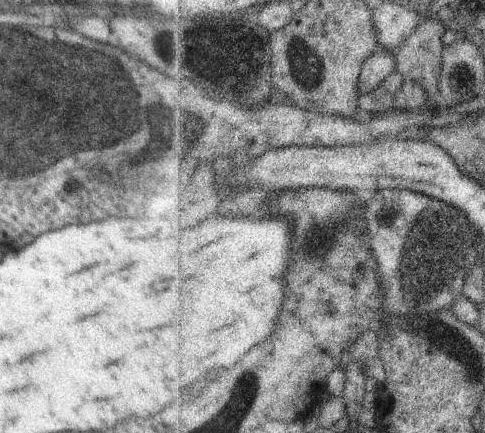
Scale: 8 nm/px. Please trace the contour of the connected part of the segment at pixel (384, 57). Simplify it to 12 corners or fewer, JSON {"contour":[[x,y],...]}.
{"contour":[[378,50],[365,62],[361,95],[383,88],[398,58]]}

